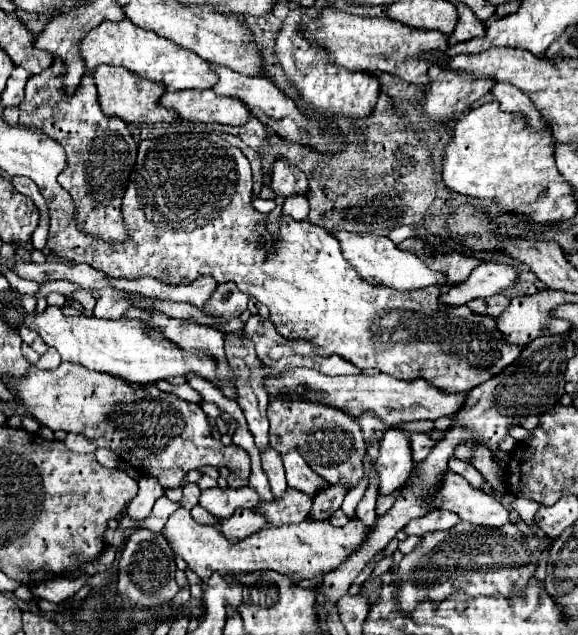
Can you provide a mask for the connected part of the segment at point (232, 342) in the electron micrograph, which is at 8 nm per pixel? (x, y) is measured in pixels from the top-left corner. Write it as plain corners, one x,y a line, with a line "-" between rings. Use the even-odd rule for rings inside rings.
232,332
232,334
226,334
224,336
226,344
224,344
224,350
226,350
226,358
230,362
232,368
236,368
236,374
238,374
238,384
236,384
236,402
238,406
242,408
244,416
246,416
246,422
248,422
248,430
252,432
254,440
256,440
256,446
260,452
264,452
268,448
268,416
266,416
266,408
268,408
268,402
270,402
270,396
264,388
264,372
262,372
262,364
256,356
256,350
254,350
254,344
250,340
246,340
240,332

